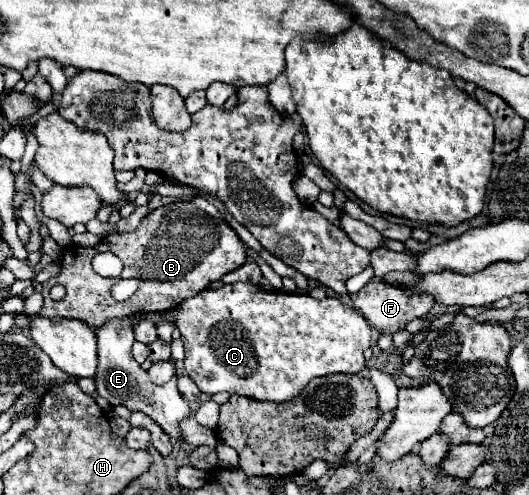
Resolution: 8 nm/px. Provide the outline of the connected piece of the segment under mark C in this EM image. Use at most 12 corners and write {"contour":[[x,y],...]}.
{"contour":[[204,290],[176,308],[200,392],[292,400],[366,368],[338,298]]}

